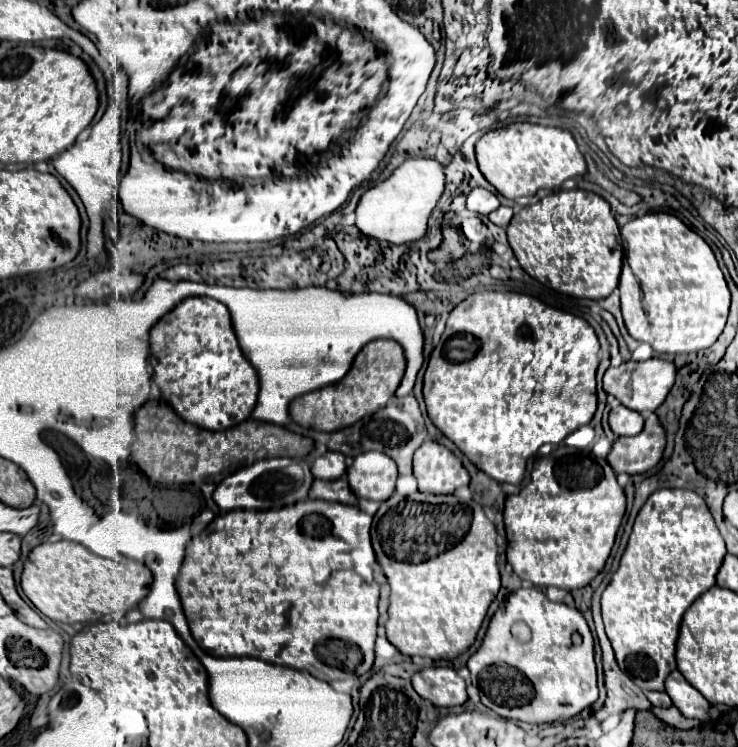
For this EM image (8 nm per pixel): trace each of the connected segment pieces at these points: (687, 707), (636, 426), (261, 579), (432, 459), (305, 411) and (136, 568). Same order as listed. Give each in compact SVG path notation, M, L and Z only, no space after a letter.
M678 670L668 674L664 686L666 694L672 698L672 704L680 710L680 714L684 714L684 718L696 718L700 722L710 720L708 700L704 700L704 696L700 696L698 690L694 690Z
M626 406L612 408L608 422L616 436L636 436L644 426L642 416L636 410L628 410Z
M310 500L296 502L292 506L270 508L270 510L230 510L218 514L198 536L188 542L188 550L180 568L180 578L176 578L176 592L180 594L180 604L184 606L184 614L188 618L188 626L192 630L192 638L196 638L198 646L212 656L248 656L258 658L270 664L280 664L296 670L306 670L312 676L334 682L334 680L352 680L354 676L362 676L372 668L374 662L374 640L376 640L376 622L378 622L378 596L380 588L372 576L374 550L370 544L370 524L372 516L362 512L358 506L348 506L340 502L326 500Z
M426 440L414 454L414 476L418 480L418 490L420 492L430 492L430 494L450 494L460 486L468 486L470 476L462 462L442 444Z
M372 340L358 352L350 372L340 382L294 398L294 402L290 402L290 418L304 428L312 428L320 432L334 432L352 426L364 416L374 414L378 408L386 406L386 402L394 396L402 380L404 368L406 368L406 358L398 342Z
M60 540L54 544L44 542L32 548L32 552L28 554L20 586L28 600L54 622L86 624L104 618L118 620L130 608L138 606L152 584L152 572L144 564L132 562L132 570L126 564L126 558L122 562L108 560L92 554L82 544L74 544L68 540Z

